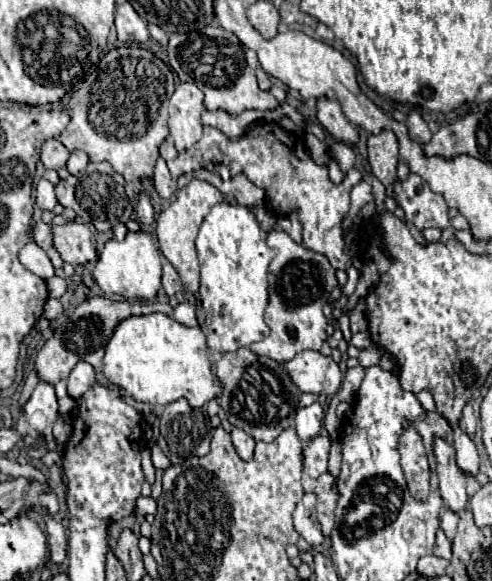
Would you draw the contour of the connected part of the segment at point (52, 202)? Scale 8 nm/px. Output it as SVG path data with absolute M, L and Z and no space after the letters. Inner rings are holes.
M41 179L41 181L37 183L35 201L37 201L39 209L47 209L47 211L53 211L53 207L57 205L57 197L55 197L53 185L51 185L47 179Z

